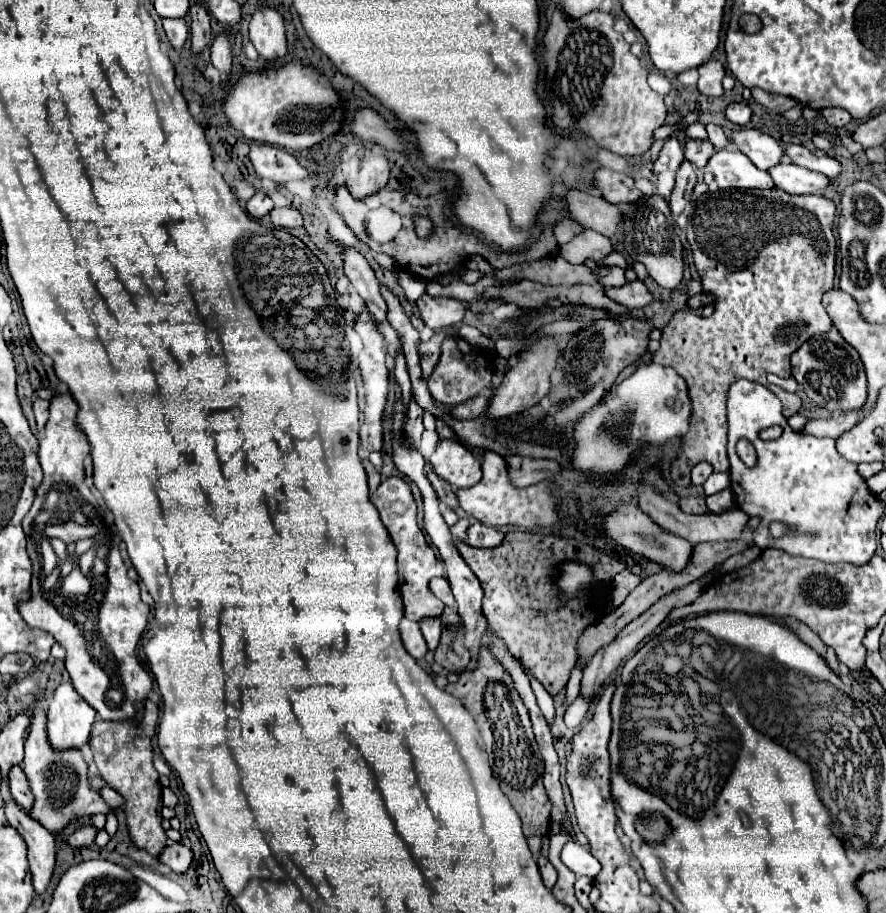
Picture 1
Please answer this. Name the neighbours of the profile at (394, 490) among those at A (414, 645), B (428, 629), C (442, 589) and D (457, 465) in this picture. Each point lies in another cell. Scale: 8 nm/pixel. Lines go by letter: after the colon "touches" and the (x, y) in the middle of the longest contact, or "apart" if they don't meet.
A: touches (411, 619)
B: touches (428, 618)
C: touches (434, 593)
D: apart

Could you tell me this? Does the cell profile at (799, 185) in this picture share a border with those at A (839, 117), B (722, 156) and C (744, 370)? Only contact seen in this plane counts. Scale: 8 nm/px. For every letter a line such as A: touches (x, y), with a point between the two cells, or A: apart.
A: apart
B: touches (770, 177)
C: touches (795, 194)

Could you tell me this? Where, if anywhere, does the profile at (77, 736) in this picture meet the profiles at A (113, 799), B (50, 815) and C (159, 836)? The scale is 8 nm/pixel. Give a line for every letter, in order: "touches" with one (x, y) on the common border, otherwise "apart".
A: apart
B: touches (50, 742)
C: touches (90, 730)

